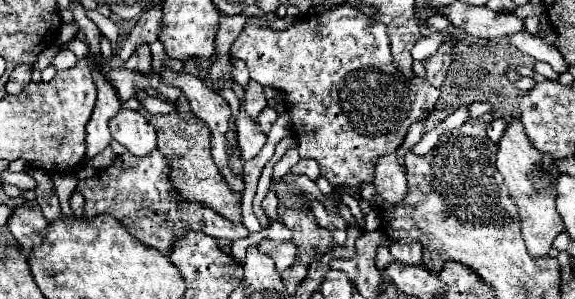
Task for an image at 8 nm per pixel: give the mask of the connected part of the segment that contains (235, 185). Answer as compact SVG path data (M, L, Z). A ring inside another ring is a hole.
M163 68L163 70L159 72L159 76L161 76L161 80L163 80L165 84L179 88L179 90L187 96L187 100L189 100L189 104L191 104L191 112L193 112L197 118L201 118L201 120L211 128L211 132L213 132L213 138L211 138L211 154L213 154L213 158L215 158L215 164L217 164L219 170L223 172L223 176L225 176L225 180L229 182L229 186L231 186L235 192L243 194L243 178L233 176L233 172L231 172L231 168L229 168L229 164L227 164L227 150L229 150L229 146L227 146L225 134L227 134L227 130L229 130L229 118L231 118L229 104L227 104L217 92L213 92L211 88L207 88L201 78L197 78L197 76L193 76L193 74L185 74L185 72L175 72L175 70L171 70L171 68Z

